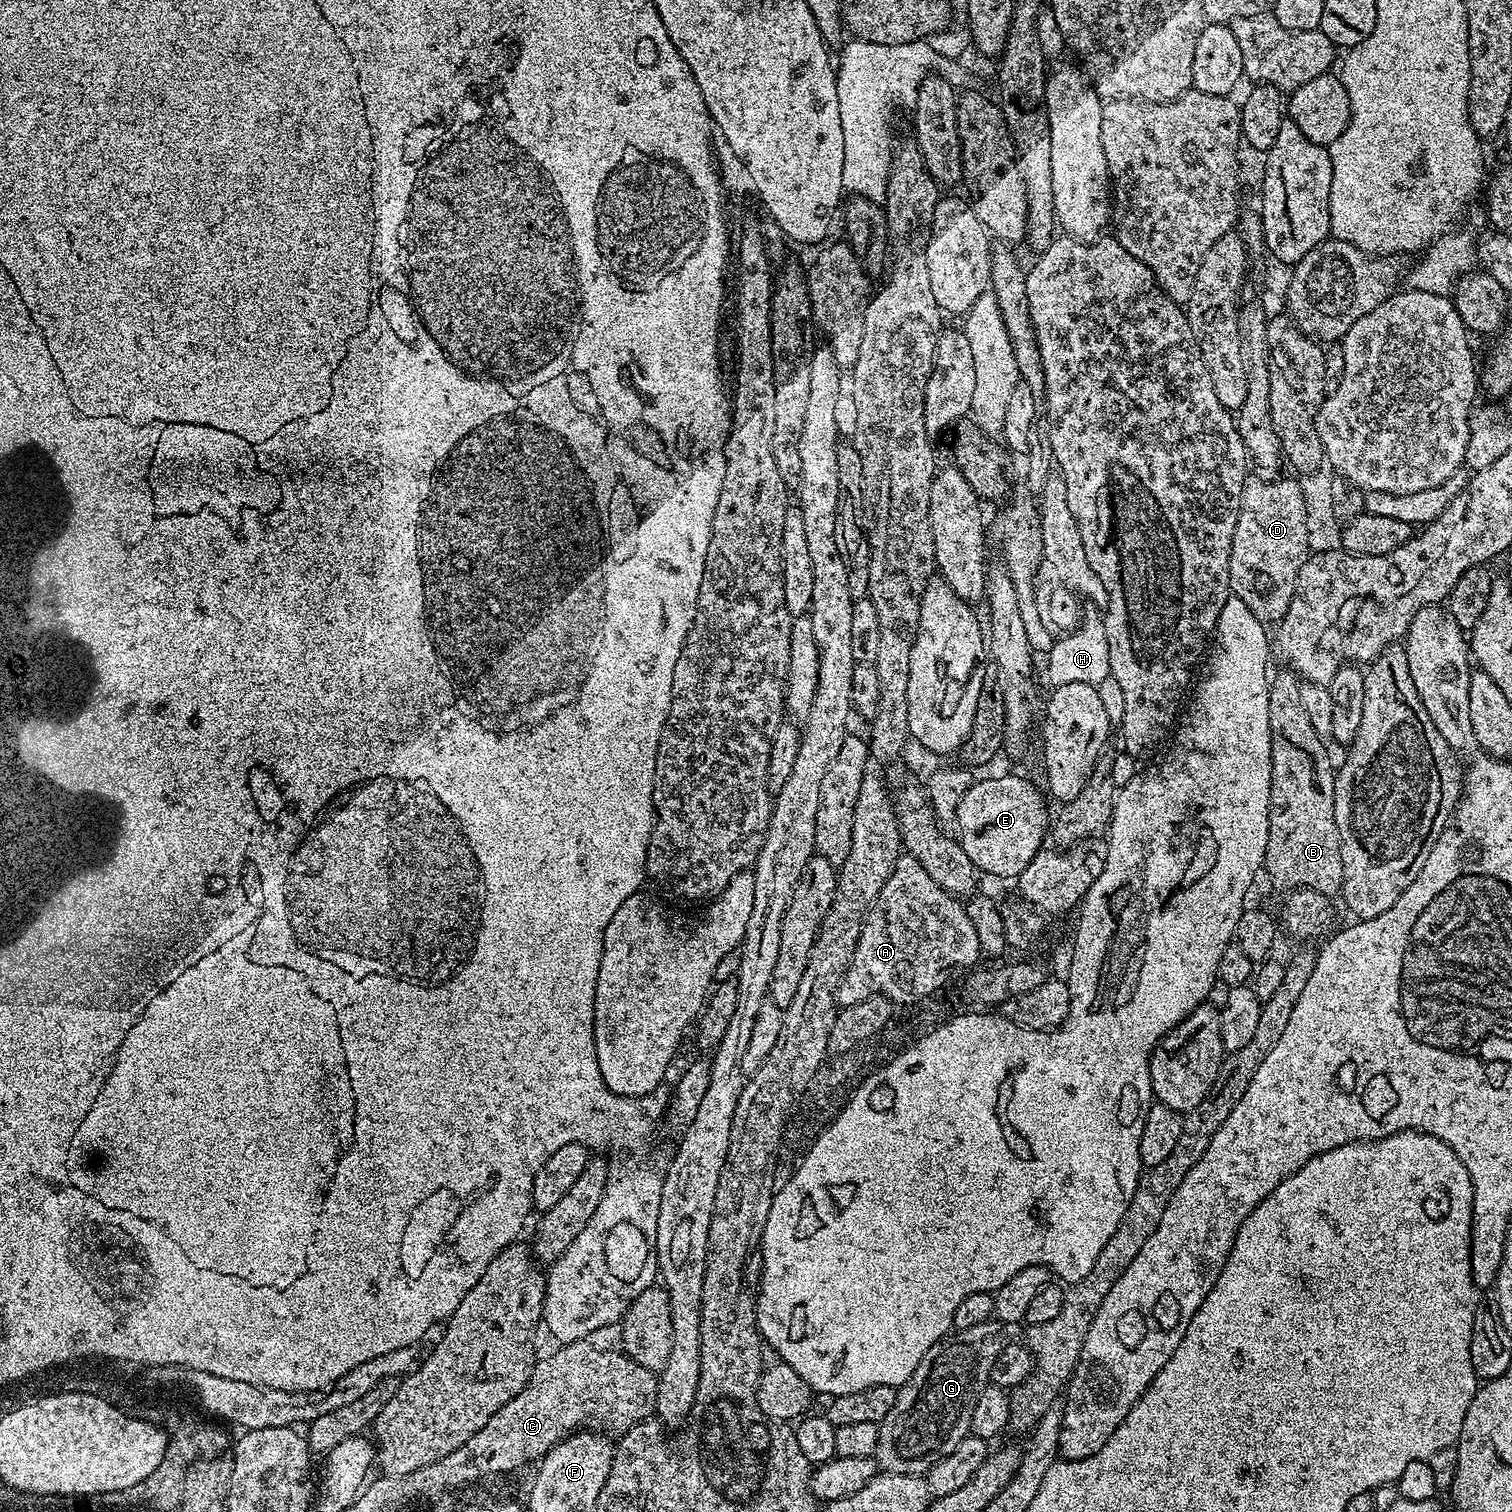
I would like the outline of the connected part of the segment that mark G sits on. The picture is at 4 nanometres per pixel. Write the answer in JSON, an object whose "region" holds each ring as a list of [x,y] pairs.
{"region":[[[993,1318],[970,1330],[953,1331],[926,1350],[918,1370],[900,1385],[890,1414],[880,1423],[875,1457],[883,1471],[924,1476],[969,1436],[974,1402],[990,1383],[992,1367],[1006,1343],[1003,1331],[1000,1321]]]}

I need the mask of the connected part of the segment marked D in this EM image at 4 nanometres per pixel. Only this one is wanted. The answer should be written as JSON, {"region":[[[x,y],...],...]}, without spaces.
{"region":[[[1294,479],[1280,480],[1277,484],[1245,483],[1238,526],[1234,526],[1234,542],[1230,546],[1230,562],[1228,577],[1233,595],[1246,602],[1246,606],[1265,621],[1279,622],[1287,613],[1291,598],[1297,592],[1300,584],[1299,571],[1304,561],[1309,557],[1306,536],[1306,503],[1299,483]]]}

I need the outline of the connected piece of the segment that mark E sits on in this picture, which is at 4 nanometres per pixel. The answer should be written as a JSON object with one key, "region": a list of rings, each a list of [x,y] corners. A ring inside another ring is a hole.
{"region":[[[992,776],[989,780],[980,780],[969,783],[956,807],[955,831],[958,830],[958,839],[962,850],[966,850],[966,858],[974,862],[974,866],[981,873],[989,872],[992,876],[1011,876],[1016,878],[1035,854],[1045,843],[1046,833],[1049,831],[1050,812],[1044,805],[1044,796],[1028,780],[1020,776]]]}

